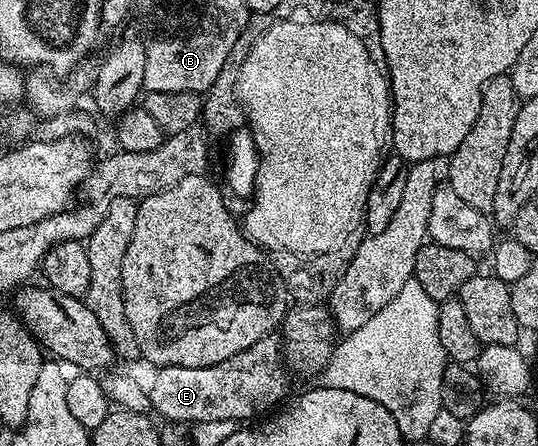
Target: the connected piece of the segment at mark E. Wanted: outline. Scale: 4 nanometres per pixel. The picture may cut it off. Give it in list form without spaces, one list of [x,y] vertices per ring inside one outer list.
[[[276,334],[265,335],[255,345],[243,349],[243,353],[235,353],[235,357],[227,357],[227,361],[219,361],[206,367],[158,367],[152,372],[153,384],[148,384],[149,405],[162,415],[162,420],[171,423],[196,425],[209,421],[224,421],[227,418],[238,421],[253,421],[256,415],[264,416],[268,407],[276,408],[285,390],[289,387],[290,372],[285,366],[283,343]]]

